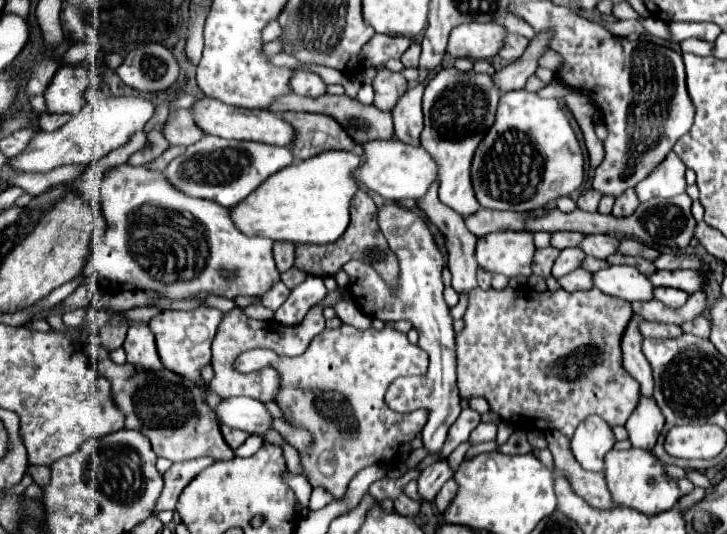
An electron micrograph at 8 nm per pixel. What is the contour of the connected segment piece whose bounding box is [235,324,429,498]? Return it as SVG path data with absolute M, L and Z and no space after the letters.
M343 324L337 330L323 330L313 338L309 348L301 356L279 356L273 350L256 348L249 352L243 352L243 356L237 358L235 369L241 373L250 373L265 366L271 366L279 372L281 388L275 398L277 406L283 410L283 420L287 424L293 424L297 428L305 428L313 436L313 444L307 452L301 452L301 474L309 480L309 484L325 488L333 498L341 498L347 490L349 480L363 468L371 464L383 464L391 466L395 456L399 458L401 444L407 444L413 440L427 422L427 412L415 410L409 414L393 412L385 404L385 392L389 388L389 382L393 382L399 376L409 374L427 374L427 354L417 346L409 344L407 336L393 330L391 326L385 326L379 330L357 330L353 326Z

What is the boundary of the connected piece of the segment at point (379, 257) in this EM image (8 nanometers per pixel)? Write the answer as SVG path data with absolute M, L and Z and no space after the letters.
M355 192L353 200L351 200L351 224L347 228L347 232L333 244L325 244L325 246L315 246L315 244L299 244L295 246L295 268L303 270L305 274L311 276L333 276L335 272L339 272L343 268L343 264L347 264L349 260L363 260L365 264L371 264L379 276L383 276L383 280L387 280L389 284L395 284L395 280L399 280L399 260L395 260L395 254L391 252L385 236L379 230L377 224L377 206L373 202L373 198L367 192Z

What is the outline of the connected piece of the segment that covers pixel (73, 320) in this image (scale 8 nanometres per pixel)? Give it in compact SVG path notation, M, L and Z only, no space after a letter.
M77 308L77 310L65 312L65 314L63 314L63 324L65 324L65 326L71 326L71 328L77 328L77 326L83 324L85 314L87 314L85 308Z

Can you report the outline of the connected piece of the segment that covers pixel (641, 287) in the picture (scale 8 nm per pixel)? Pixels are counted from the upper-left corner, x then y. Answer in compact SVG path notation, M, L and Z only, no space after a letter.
M609 266L593 274L595 288L627 302L651 300L653 284L635 266Z

